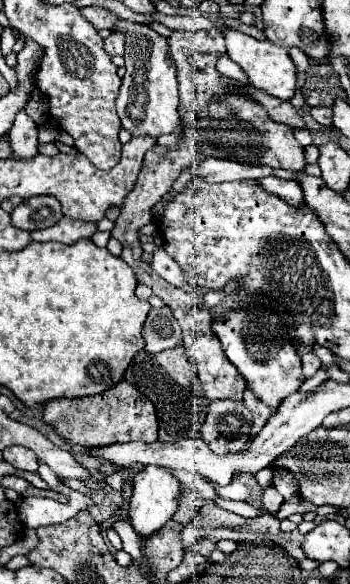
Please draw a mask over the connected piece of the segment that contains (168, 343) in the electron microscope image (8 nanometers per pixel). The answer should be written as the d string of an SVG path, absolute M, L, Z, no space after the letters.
M153 308L145 320L145 350L151 354L157 354L167 348L175 348L181 344L181 328L175 320L173 312L165 308Z

